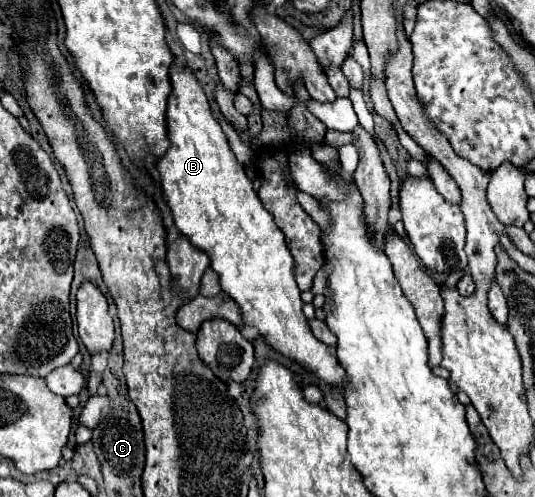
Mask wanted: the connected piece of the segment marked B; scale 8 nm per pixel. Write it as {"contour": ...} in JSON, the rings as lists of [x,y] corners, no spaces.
{"contour":[[[173,66],[171,84],[173,84],[173,110],[171,106],[167,110],[167,130],[169,130],[171,146],[157,160],[157,170],[161,174],[161,184],[167,194],[167,204],[173,212],[175,226],[189,238],[189,242],[195,248],[199,248],[211,258],[211,268],[219,274],[223,292],[229,294],[241,310],[243,326],[257,328],[259,334],[275,352],[279,352],[281,356],[289,360],[295,360],[315,378],[323,380],[325,384],[331,384],[337,390],[343,390],[347,384],[345,370],[339,366],[333,350],[311,334],[309,322],[303,314],[301,290],[297,288],[297,282],[293,276],[295,260],[285,244],[285,236],[273,222],[273,216],[263,208],[263,202],[253,190],[251,180],[245,178],[245,170],[237,162],[235,154],[231,152],[219,122],[213,118],[207,96],[203,94],[197,78],[191,74],[189,68],[179,70],[177,66]]]}

